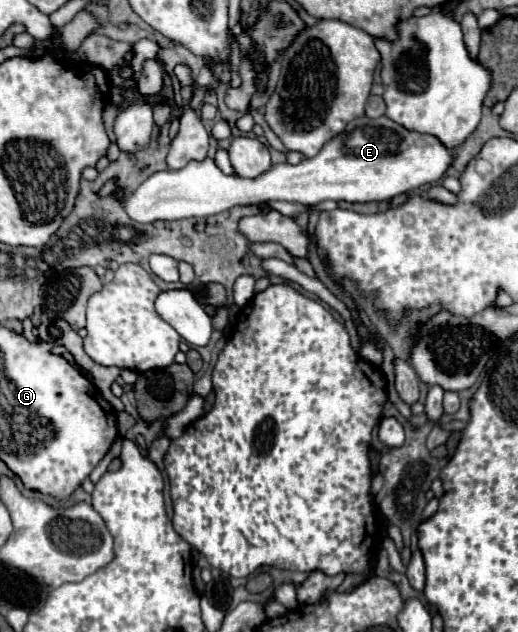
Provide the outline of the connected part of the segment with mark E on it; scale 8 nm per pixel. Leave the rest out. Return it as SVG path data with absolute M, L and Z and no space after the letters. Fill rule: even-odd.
M386 115L378 119L360 117L348 123L344 133L328 141L316 157L304 159L298 165L272 165L256 179L224 175L212 159L204 159L202 163L192 161L178 171L158 171L126 199L126 211L138 223L152 223L160 219L208 217L234 205L260 205L266 201L294 201L302 205L318 205L328 199L350 203L388 201L424 183L438 181L450 161L452 151L432 135L406 131Z

